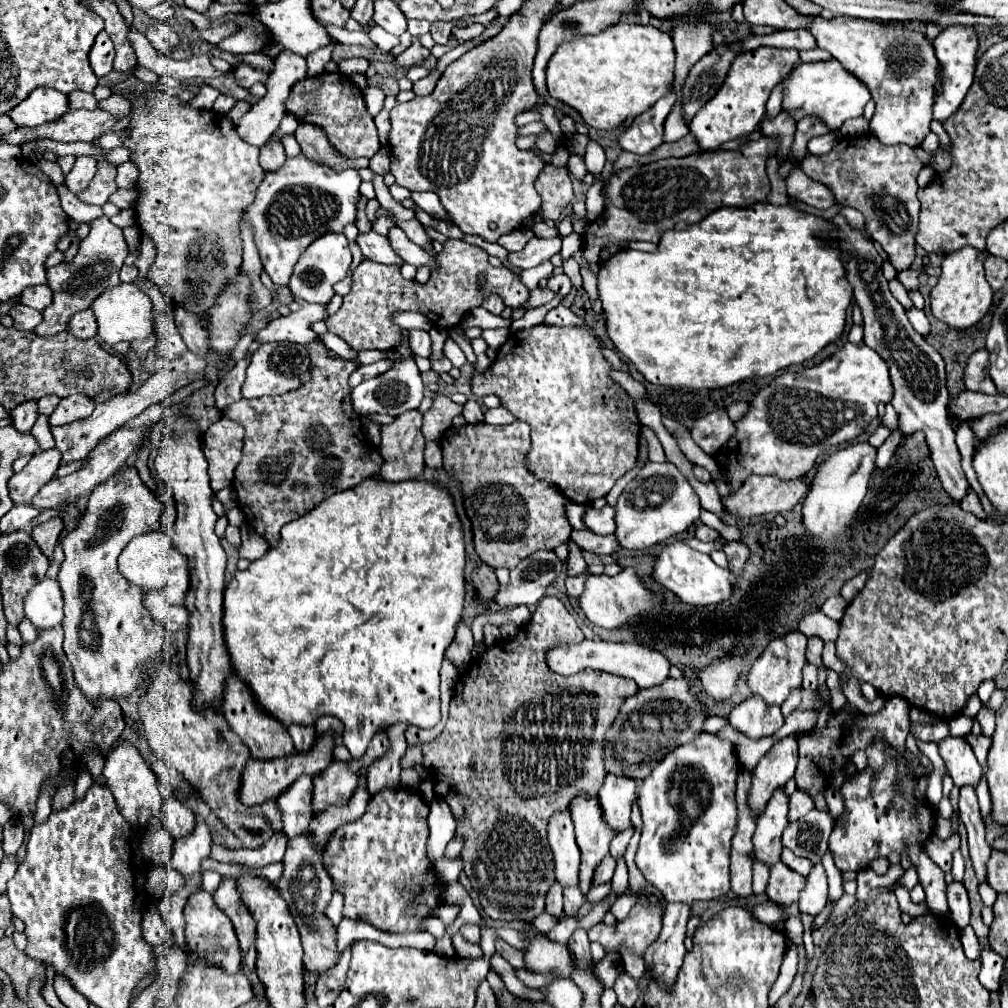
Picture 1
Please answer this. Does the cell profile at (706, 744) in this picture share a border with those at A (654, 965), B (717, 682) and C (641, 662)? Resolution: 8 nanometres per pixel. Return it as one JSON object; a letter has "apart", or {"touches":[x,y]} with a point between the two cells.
{"A":{"touches":[678,903]},"B":"apart","C":"apart"}

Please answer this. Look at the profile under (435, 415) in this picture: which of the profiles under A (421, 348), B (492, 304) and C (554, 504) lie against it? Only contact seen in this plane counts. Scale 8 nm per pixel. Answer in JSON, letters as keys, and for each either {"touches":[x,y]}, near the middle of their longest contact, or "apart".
{"A":"apart","B":"apart","C":{"touches":[443,431]}}

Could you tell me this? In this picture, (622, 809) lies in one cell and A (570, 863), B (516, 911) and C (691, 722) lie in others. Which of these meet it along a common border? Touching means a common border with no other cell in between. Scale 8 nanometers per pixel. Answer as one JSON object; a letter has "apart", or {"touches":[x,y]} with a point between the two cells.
{"A":"apart","B":{"touches":[602,784]},"C":{"touches":[623,775]}}

